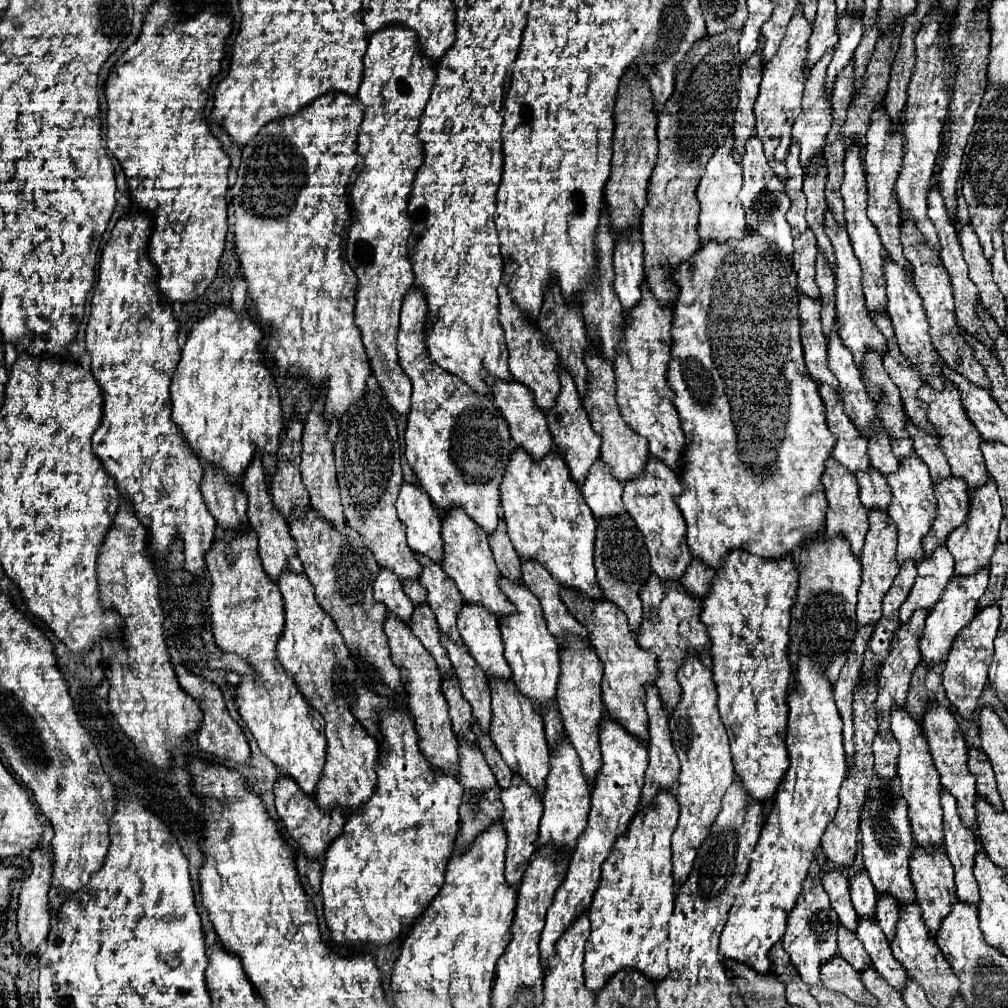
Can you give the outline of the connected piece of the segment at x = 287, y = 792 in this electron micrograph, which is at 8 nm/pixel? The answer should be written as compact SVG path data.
M281 776L275 782L275 808L279 818L283 820L287 834L299 844L299 848L303 850L303 854L307 856L307 860L319 860L321 856L325 856L327 846L341 836L343 824L345 824L345 816L341 814L341 810L331 810L331 812L323 812L315 798L305 796L305 792L297 786L297 782L293 778Z

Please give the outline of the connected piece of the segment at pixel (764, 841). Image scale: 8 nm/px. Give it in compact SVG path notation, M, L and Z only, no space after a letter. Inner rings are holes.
M807 656L799 658L797 686L787 696L787 704L789 730L785 742L791 764L777 788L777 798L751 856L747 878L739 886L729 910L719 944L723 962L737 960L761 974L769 974L773 968L767 954L785 934L787 916L801 894L801 884L807 878L821 836L837 812L839 788L847 776L841 734L843 722L833 700L831 684L823 676L823 668L815 666Z

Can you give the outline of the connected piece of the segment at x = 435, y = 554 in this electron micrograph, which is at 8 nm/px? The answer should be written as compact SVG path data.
M403 484L395 502L399 520L407 526L407 544L413 552L429 556L433 562L443 560L441 516L431 498L413 484Z

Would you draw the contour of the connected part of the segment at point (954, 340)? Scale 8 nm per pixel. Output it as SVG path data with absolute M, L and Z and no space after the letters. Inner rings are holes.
M905 218L903 228L901 228L901 244L903 244L903 254L905 258L911 262L913 266L913 284L919 292L919 296L923 298L923 308L927 312L929 324L931 324L931 340L933 346L937 348L937 352L941 354L941 358L953 368L957 370L961 376L965 376L967 380L971 380L977 386L985 386L985 390L989 390L989 378L985 378L985 368L973 358L973 350L971 346L965 342L965 336L957 324L957 316L953 310L953 288L949 286L949 276L941 264L941 260L923 244L921 234L917 232L915 224Z

